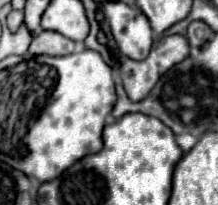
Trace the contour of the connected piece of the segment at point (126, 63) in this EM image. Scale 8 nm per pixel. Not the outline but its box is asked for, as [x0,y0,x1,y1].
[120,36,190,102]

